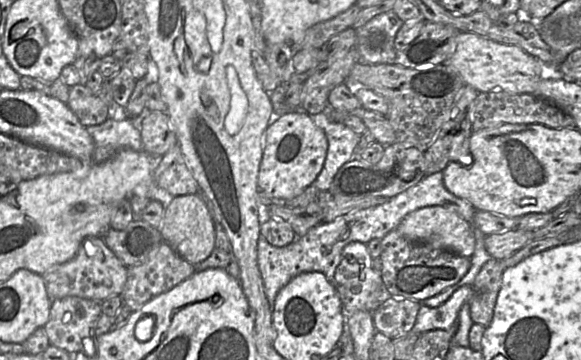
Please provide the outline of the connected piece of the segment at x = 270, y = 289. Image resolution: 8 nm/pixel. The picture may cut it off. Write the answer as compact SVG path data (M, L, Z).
M443 172L426 175L417 185L388 199L384 203L350 212L331 223L323 223L309 230L285 247L276 247L260 235L258 239L257 263L264 283L264 290L271 309L278 292L295 276L306 272L321 272L334 285L334 275L342 259L342 250L352 242L367 244L372 239L382 240L410 213L424 207L442 206L454 211L473 225L475 212L472 204L455 196L444 186Z

